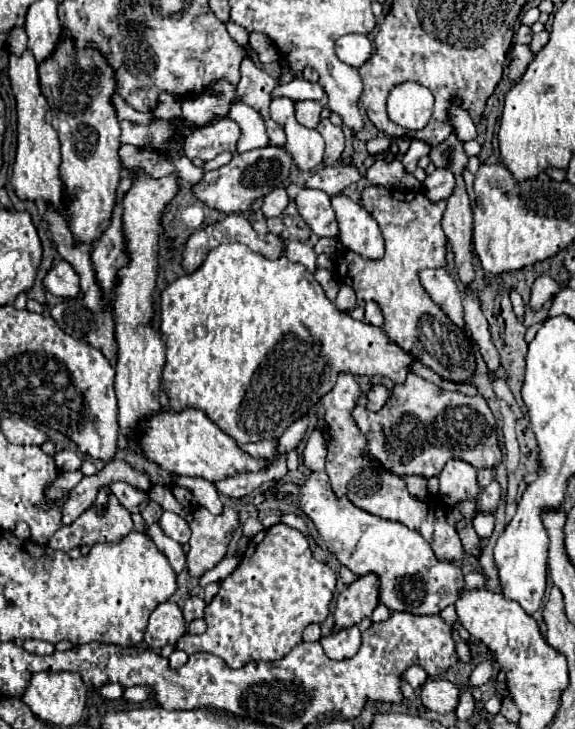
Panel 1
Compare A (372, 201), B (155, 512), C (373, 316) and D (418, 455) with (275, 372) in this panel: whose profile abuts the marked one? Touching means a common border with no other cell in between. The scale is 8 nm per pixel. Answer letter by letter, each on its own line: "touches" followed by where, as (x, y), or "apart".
A: touches (397, 344)
B: apart
C: touches (371, 325)
D: touches (403, 381)

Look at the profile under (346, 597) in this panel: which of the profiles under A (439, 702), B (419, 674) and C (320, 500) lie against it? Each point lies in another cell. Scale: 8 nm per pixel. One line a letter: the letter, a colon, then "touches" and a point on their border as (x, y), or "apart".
A: apart
B: apart
C: touches (377, 583)

